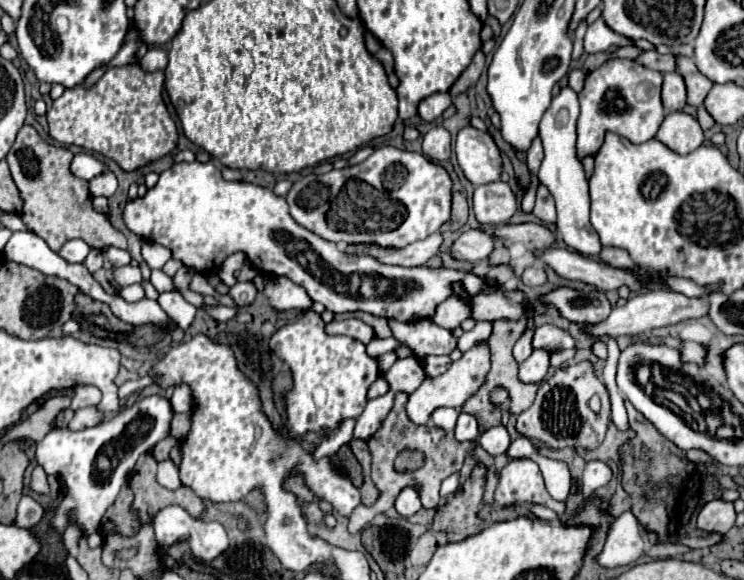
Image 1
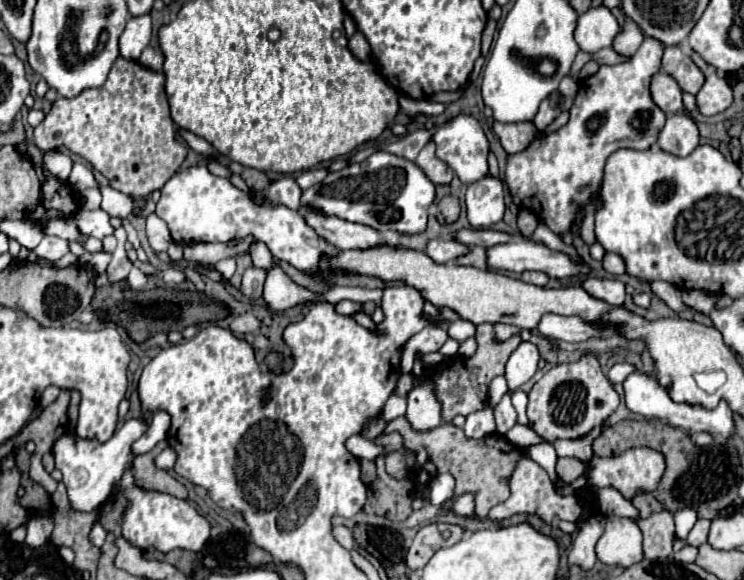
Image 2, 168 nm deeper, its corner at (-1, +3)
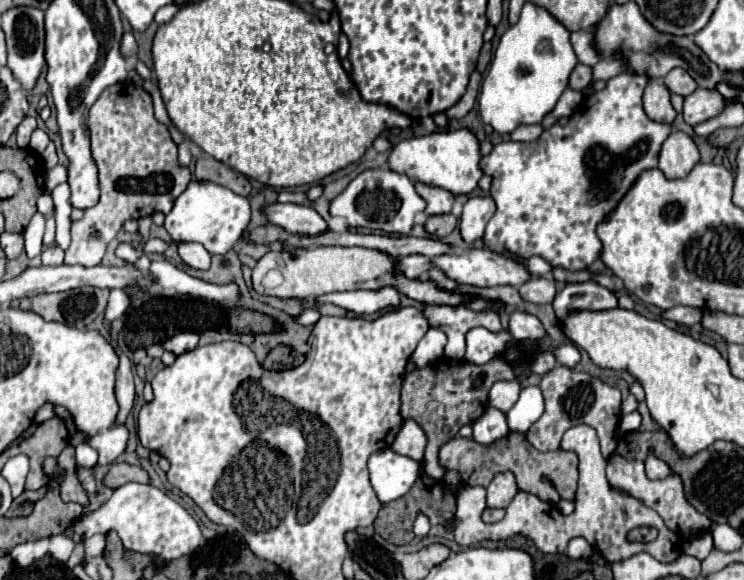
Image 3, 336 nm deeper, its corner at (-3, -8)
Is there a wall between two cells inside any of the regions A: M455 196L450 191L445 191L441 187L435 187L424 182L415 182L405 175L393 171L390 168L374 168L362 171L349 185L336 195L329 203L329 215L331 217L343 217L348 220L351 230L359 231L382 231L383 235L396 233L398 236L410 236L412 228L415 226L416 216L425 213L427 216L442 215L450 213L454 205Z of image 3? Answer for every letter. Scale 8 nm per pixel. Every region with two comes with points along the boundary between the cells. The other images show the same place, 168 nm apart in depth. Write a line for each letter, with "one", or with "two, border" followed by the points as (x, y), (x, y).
A: two, border (415, 182), (414, 188), (425, 202), (423, 212)

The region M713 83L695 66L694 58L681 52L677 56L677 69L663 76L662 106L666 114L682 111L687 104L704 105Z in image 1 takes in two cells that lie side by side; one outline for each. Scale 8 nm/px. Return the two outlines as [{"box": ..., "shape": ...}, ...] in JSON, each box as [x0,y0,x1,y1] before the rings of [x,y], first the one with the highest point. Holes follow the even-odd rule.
[{"box":[676,52,714,108],"shape":[[[679,52],[676,71],[685,80],[688,105],[696,108],[704,105],[705,98],[714,84],[697,69],[694,58]]]},{"box":[661,71,688,114],"shape":[[[678,71],[664,74],[661,97],[666,114],[682,111],[688,104],[685,80]]]}]

